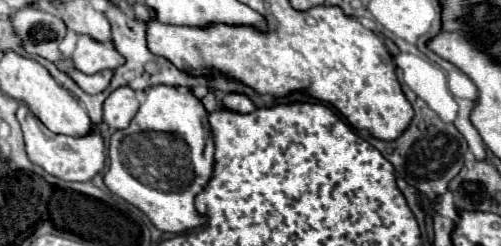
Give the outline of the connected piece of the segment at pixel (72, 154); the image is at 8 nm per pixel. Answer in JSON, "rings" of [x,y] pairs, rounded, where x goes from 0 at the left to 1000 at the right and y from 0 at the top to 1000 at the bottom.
{"rings":[[[50,431],[34,439],[34,488],[46,528],[50,561],[50,618],[66,667],[78,667],[98,699],[102,715],[134,740],[178,740],[194,699],[206,691],[210,675],[210,593],[198,545],[198,520],[186,512],[186,537],[166,561],[146,561],[146,553],[122,553],[98,537]]]}

